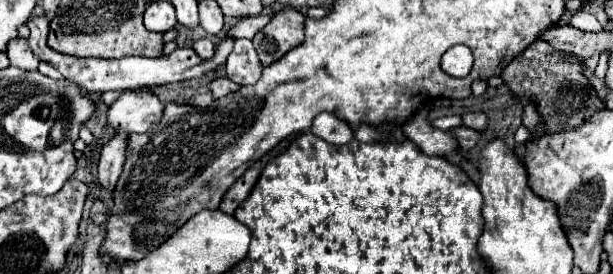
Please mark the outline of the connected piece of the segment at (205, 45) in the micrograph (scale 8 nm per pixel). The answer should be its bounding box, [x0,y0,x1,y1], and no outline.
[194,39,214,59]

